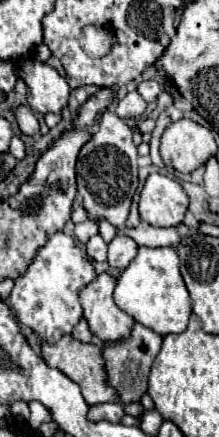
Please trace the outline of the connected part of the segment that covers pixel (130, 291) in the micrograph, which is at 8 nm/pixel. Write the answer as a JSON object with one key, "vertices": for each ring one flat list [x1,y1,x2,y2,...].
{"vertices":[[139,247,137,257,131,265,121,273,117,287,115,287,115,303,127,315,131,315,137,323,145,325,147,329,169,335,181,333,187,329,187,321,191,315,191,299,183,277,179,273,179,259,173,247]]}

